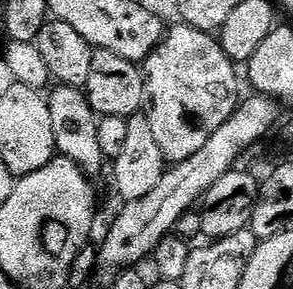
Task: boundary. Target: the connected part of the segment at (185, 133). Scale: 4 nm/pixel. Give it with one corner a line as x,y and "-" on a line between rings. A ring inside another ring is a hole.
183,22
173,23
160,45
144,59
142,114
150,122
150,130
169,165
186,162
186,158
198,154
210,134
234,114
242,99
236,68
213,33

